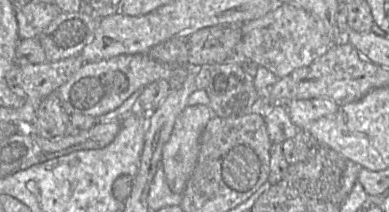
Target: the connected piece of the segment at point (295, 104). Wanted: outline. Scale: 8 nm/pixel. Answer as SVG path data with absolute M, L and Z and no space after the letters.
M329 99L291 100L284 105L298 129L306 129L313 121L336 113L340 107Z

